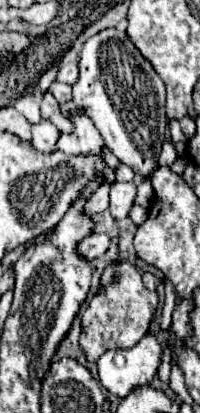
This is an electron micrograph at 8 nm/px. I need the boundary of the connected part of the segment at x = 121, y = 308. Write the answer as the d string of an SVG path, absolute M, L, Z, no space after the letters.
M111 262L101 276L101 284L105 292L95 294L81 320L81 346L87 360L99 360L111 348L135 346L147 334L157 306L157 292L149 292L143 286L141 274L131 262Z

